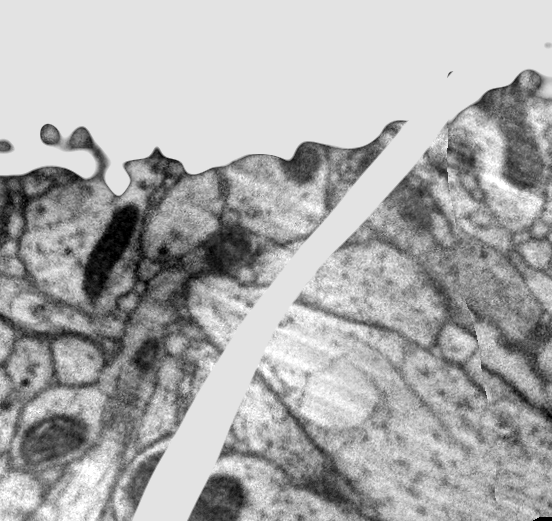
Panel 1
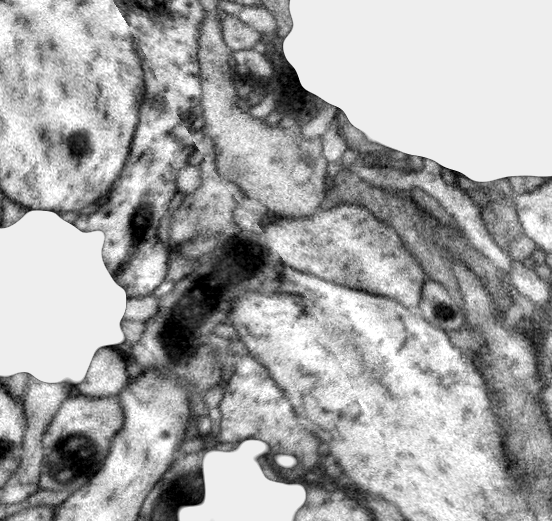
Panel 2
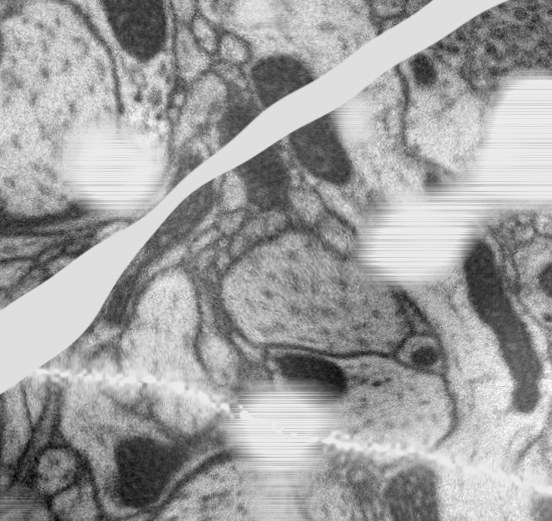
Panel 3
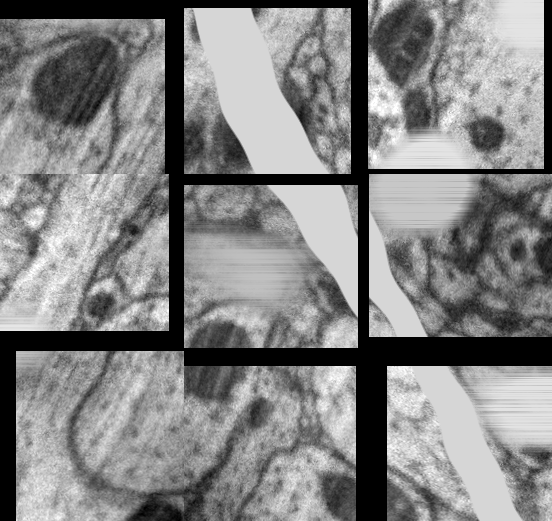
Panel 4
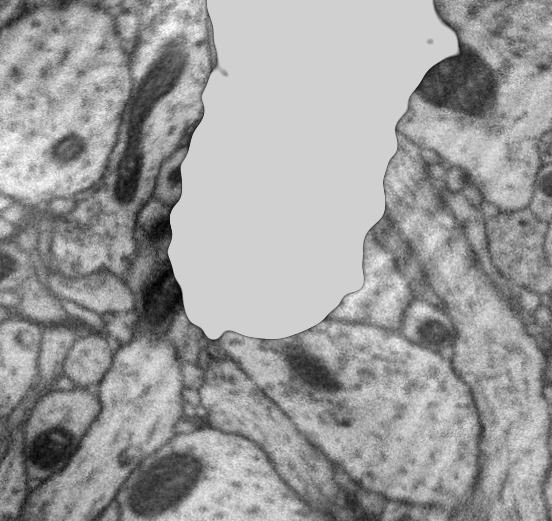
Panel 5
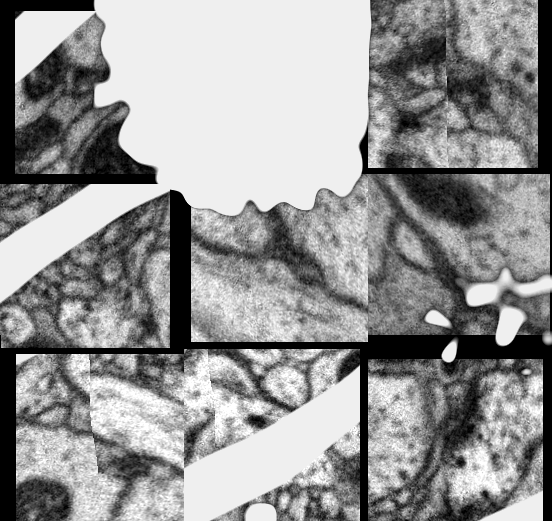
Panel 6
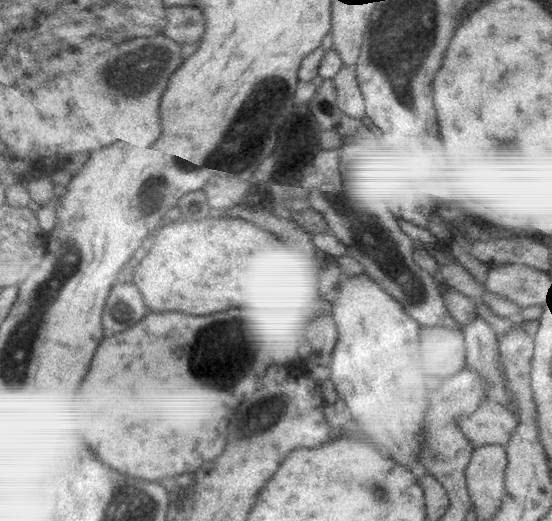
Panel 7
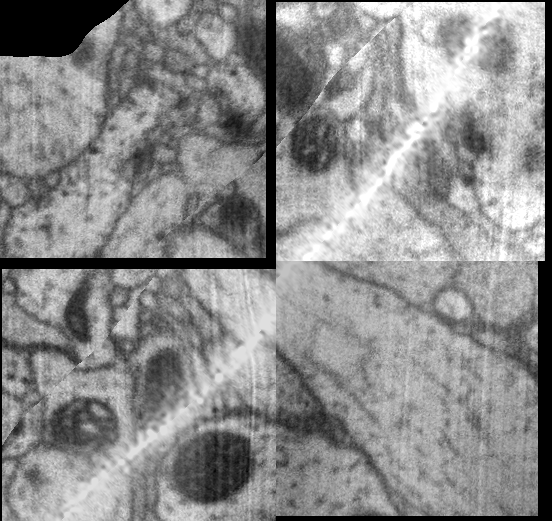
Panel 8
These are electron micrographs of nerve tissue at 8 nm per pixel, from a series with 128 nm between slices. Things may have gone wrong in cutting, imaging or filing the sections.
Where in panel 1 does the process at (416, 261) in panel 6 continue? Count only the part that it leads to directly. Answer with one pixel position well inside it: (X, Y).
(459, 345)

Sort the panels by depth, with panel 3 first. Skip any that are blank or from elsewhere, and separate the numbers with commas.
3, 7, 4, 5, 2, 1, 8, 6

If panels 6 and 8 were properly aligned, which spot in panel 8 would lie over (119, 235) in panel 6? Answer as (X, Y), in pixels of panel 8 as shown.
(159, 144)

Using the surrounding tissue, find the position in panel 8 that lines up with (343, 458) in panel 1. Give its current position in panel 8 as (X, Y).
(338, 411)

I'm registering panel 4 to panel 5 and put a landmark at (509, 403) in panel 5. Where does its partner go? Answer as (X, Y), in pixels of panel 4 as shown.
(40, 410)

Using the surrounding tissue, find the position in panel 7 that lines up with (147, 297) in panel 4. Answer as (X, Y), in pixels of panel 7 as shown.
(159, 313)

